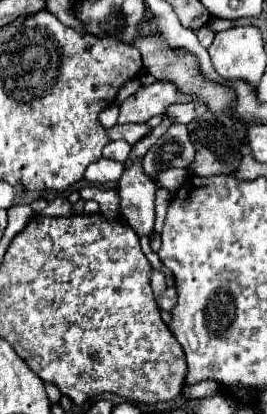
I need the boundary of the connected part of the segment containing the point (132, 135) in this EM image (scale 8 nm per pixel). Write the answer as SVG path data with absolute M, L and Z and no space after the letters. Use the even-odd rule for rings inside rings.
M114 125L114 127L110 127L110 129L106 129L106 135L112 139L112 141L116 141L116 139L124 139L124 141L128 141L130 145L134 145L140 137L144 137L146 133L150 131L150 127L148 125Z

